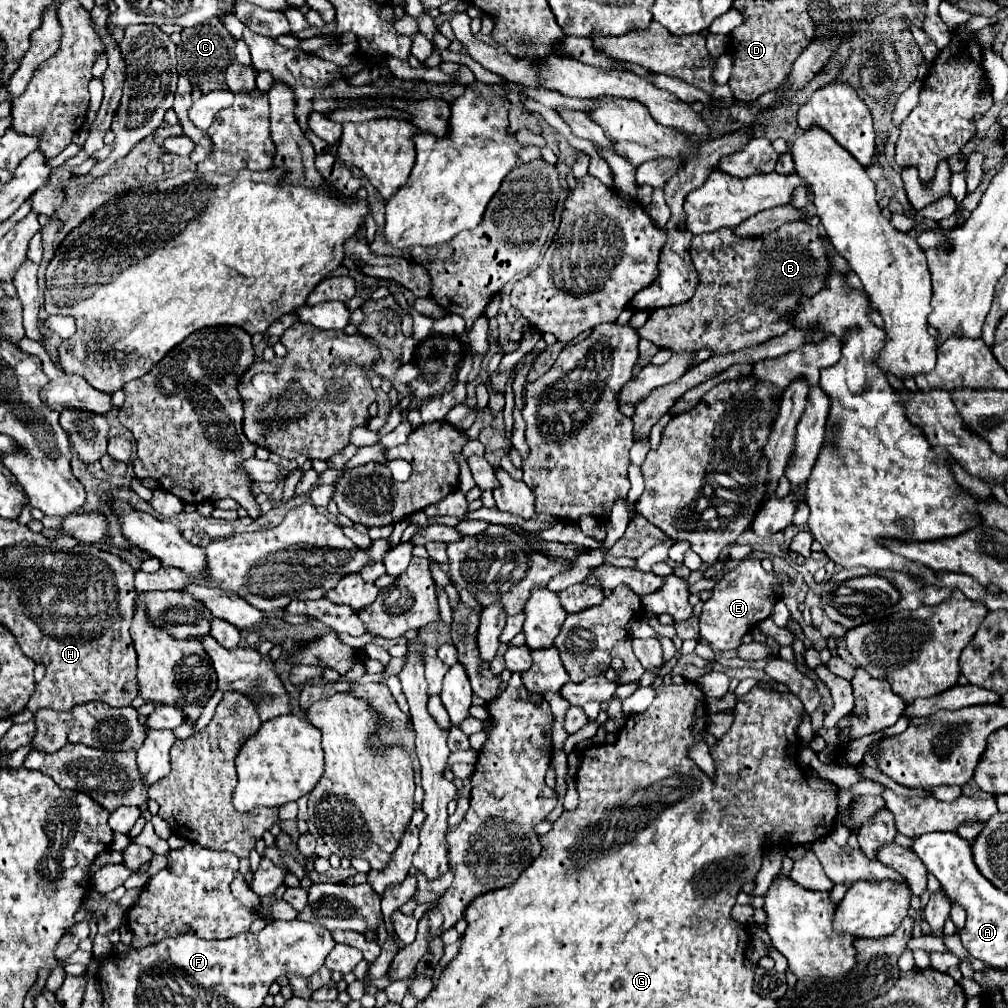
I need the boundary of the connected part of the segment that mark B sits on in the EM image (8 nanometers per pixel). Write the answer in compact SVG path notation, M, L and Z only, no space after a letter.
M794 221L790 225L780 227L778 231L766 233L764 237L756 237L756 239L740 241L732 233L734 233L732 229L718 229L714 233L692 239L690 257L698 271L700 285L690 301L652 311L646 325L638 329L638 335L642 339L652 341L660 349L668 347L672 353L710 349L712 355L720 355L720 353L732 353L738 349L754 347L772 337L784 335L792 327L792 321L786 321L780 317L792 311L796 303L800 301L800 297L814 295L824 287L826 273L830 267L826 247L824 247L824 241L818 237L816 229L812 229L804 221Z

